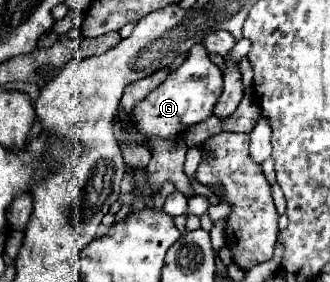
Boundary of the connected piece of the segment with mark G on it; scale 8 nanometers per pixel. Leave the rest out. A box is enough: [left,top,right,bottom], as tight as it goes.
[134,44,222,138]

